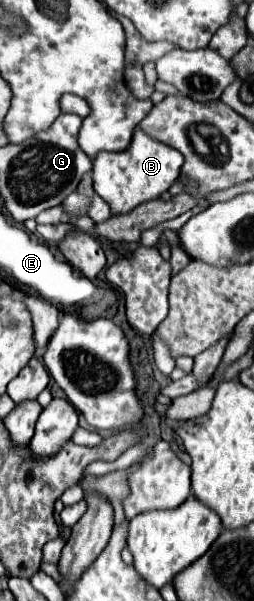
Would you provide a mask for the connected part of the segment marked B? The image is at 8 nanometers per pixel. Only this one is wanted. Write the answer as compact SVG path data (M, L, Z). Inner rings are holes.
M137 127L127 151L119 151L119 153L101 151L93 159L91 177L95 191L109 203L111 215L123 215L133 211L141 203L159 199L165 191L169 191L173 181L177 181L181 173L181 165L183 165L183 155L177 149L151 139Z

